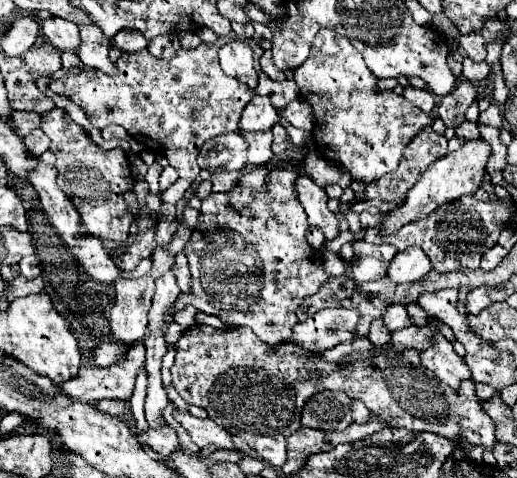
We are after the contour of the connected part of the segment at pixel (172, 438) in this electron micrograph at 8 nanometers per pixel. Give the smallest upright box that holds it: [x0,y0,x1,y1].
[138,427,180,455]

